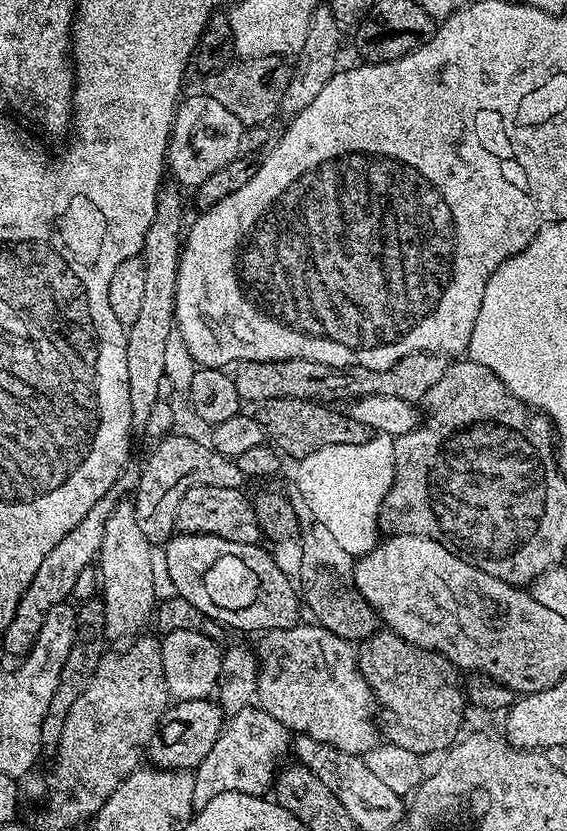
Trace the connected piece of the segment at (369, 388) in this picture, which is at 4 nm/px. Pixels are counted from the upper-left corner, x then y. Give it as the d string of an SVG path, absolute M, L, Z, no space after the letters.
M415 352L403 356L394 366L382 370L335 368L309 360L242 360L231 373L241 401L263 402L274 398L302 398L317 402L351 402L367 396L400 398L411 404L423 401L424 395L442 379L449 361L435 352Z

